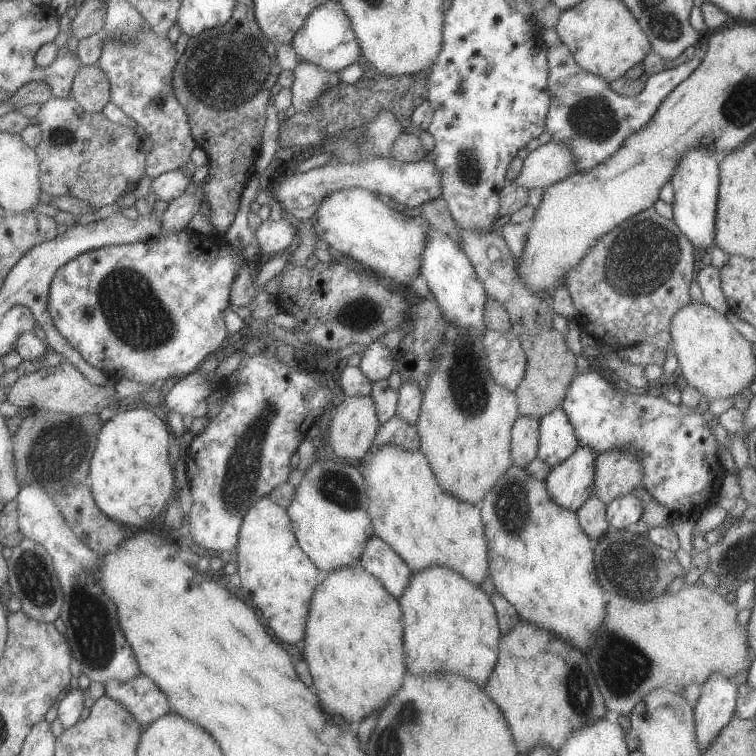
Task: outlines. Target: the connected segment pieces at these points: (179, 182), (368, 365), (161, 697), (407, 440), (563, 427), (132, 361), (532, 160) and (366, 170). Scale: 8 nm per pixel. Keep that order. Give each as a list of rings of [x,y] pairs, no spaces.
[[[184,168],[166,172],[152,180],[150,198],[170,202],[183,196],[191,182],[193,174]]]
[[[379,340],[368,345],[361,354],[362,361],[359,368],[372,383],[390,377],[395,364],[392,351]]]
[[[143,673],[126,683],[110,680],[104,685],[105,694],[128,709],[142,728],[171,712],[168,698]]]
[[[395,415],[391,420],[381,424],[370,451],[384,444],[399,445],[406,451],[417,450],[421,444],[417,426],[409,424],[406,420],[401,419],[400,416]]]
[[[560,407],[540,419],[537,458],[551,468],[567,460],[579,446],[574,426]]]
[[[188,229],[176,233],[162,231],[158,237],[152,237],[148,240],[84,252],[81,256],[75,257],[66,265],[58,268],[49,286],[47,310],[58,333],[81,355],[81,358],[90,367],[104,372],[109,378],[114,378],[118,382],[126,378],[138,384],[149,385],[159,385],[159,381],[165,381],[169,378],[178,381],[191,374],[210,356],[218,355],[220,350],[229,343],[230,334],[226,328],[226,322],[224,322],[224,311],[228,307],[232,307],[231,289],[244,262],[245,258],[241,250],[234,252],[234,248],[224,235],[205,236]]]
[[[552,140],[529,153],[523,168],[511,181],[512,185],[530,191],[535,188],[549,188],[576,172],[570,150]]]
[[[380,157],[364,164],[329,164],[314,167],[306,173],[290,174],[275,181],[271,190],[273,197],[280,203],[284,215],[293,221],[311,221],[321,201],[340,189],[359,187],[371,191],[376,196],[390,198],[405,208],[420,207],[426,202],[441,199],[440,174],[432,162],[426,160],[404,164],[391,157]]]

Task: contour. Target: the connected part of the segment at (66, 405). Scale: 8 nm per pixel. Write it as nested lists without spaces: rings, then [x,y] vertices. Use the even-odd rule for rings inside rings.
[[[60,363],[54,367],[45,366],[41,370],[22,376],[10,388],[7,401],[11,405],[25,408],[31,412],[44,410],[72,417],[84,414],[99,416],[113,402],[118,403],[118,395],[115,388],[98,387],[91,384],[90,380],[87,380],[84,374],[71,363]]]

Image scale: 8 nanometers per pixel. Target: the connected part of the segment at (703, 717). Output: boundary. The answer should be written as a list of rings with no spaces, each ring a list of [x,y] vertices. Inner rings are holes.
[[[720,672],[713,673],[702,685],[702,694],[694,707],[695,728],[698,743],[702,752],[706,751],[710,744],[718,737],[736,713],[736,700],[738,698],[738,685],[723,676]]]

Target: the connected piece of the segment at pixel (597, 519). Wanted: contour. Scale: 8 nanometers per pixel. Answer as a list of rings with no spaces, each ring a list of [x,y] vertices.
[[[595,495],[590,496],[590,499],[586,500],[577,511],[582,530],[594,542],[598,542],[610,528],[606,512],[607,504]]]

